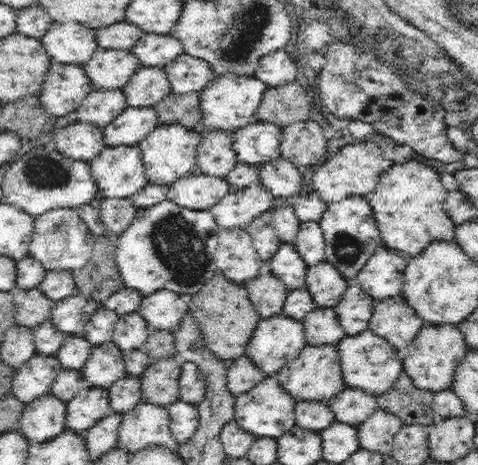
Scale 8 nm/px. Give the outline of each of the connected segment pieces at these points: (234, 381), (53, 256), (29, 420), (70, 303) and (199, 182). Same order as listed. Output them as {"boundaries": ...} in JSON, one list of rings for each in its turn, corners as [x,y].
{"boundaries":[[[[240,356],[227,364],[228,368],[224,374],[226,387],[234,396],[248,392],[249,389],[265,377],[247,356]]],[[[76,208],[54,209],[33,218],[33,237],[29,244],[28,255],[39,260],[47,273],[52,271],[77,272],[91,260],[99,237],[92,233]]],[[[51,394],[42,395],[25,405],[20,417],[21,433],[28,442],[42,444],[65,431],[67,403]]],[[[79,293],[55,301],[49,321],[64,336],[82,335],[90,316],[99,306]]],[[[196,173],[178,179],[167,187],[168,200],[189,209],[208,209],[231,191],[228,181]]]]}

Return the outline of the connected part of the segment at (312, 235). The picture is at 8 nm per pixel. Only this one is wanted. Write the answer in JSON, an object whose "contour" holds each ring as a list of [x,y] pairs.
{"contour":[[[300,223],[295,246],[298,255],[308,267],[316,266],[327,260],[325,257],[325,238],[319,223]]]}

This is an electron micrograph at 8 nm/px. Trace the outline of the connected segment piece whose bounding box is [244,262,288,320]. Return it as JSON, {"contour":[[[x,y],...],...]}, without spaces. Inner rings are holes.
{"contour":[[[266,262],[262,265],[260,274],[255,279],[247,280],[244,285],[248,291],[248,298],[260,314],[260,318],[268,320],[274,315],[282,315],[288,290],[280,279],[272,275]]]}

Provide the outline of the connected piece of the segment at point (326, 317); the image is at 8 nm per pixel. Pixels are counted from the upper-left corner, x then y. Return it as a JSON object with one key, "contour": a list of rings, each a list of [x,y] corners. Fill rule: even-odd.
{"contour":[[[315,308],[304,315],[301,321],[306,347],[336,347],[346,335],[333,308]]]}

